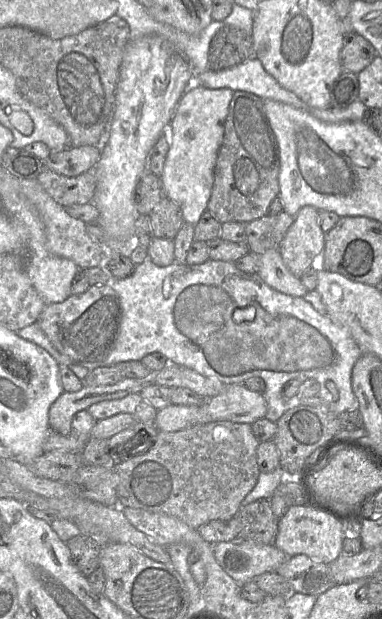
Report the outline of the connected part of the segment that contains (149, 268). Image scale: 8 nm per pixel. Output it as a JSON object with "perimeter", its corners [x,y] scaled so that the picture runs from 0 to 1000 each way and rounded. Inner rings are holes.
{"perimeter":[[[387,415],[356,428],[343,446],[325,451],[291,449],[288,460],[312,478],[319,517],[304,554],[272,582],[225,585],[160,572],[97,520],[47,533],[47,541],[118,564],[154,590],[202,588],[241,598],[314,585],[366,583],[390,570],[416,569],[450,588],[492,593],[539,609],[563,609],[594,622],[636,619],[654,609],[681,609],[694,617],[694,674],[720,683],[767,651],[746,646],[738,637],[743,622],[767,612],[827,614],[835,620],[832,638],[880,669],[940,662],[919,606],[927,588],[950,569],[916,538],[859,511],[832,506],[793,480],[757,478],[712,467],[675,443],[639,441],[613,423],[552,418],[521,428],[455,423],[437,431],[416,431]]]}

